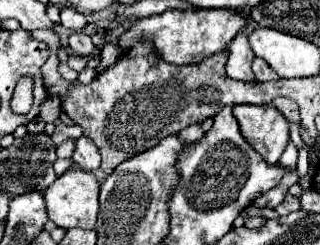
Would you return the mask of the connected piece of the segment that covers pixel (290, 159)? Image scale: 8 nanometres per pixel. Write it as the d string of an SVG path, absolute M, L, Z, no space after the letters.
M290 141L281 156L279 163L284 165L284 167L289 170L295 170L297 168L297 162L298 150L296 146L293 144L293 142Z

